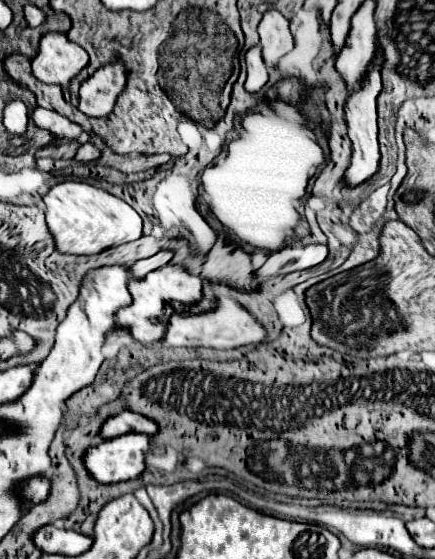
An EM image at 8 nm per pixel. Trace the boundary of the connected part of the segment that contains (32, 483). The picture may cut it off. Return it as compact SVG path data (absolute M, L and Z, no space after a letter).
M35 476L35 478L31 478L31 480L27 480L23 484L21 494L23 494L25 506L43 502L47 498L47 494L49 494L49 480L43 478L43 476Z

